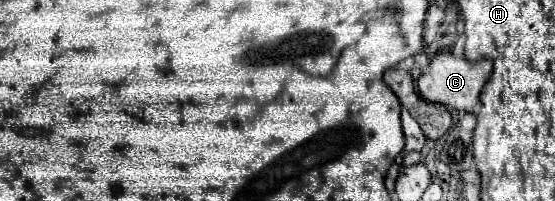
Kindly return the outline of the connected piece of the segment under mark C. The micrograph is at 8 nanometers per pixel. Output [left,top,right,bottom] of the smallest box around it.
[417,50,493,112]

